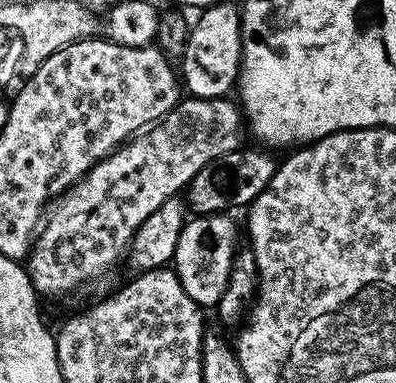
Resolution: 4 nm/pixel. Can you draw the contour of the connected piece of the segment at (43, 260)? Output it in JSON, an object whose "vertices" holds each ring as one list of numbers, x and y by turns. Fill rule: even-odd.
{"vertices":[[193,95,187,99,188,100,186,100,186,98,179,99,178,105,176,105,161,122,155,123,149,130,143,131,141,134,127,140,126,143,123,144,121,148,117,148,111,156,105,156,103,160,98,161,98,165,96,165,87,176,82,177,77,184,72,185,66,192,63,192,61,196,53,201,44,223,37,233,29,257,24,264,26,271,30,274,30,280,34,283,35,292,41,294,43,297,54,296,60,292,74,292,77,288,84,287,85,284,94,284,97,280,104,279,105,276,113,270,114,263,116,263,121,256,123,259,123,257,127,255,130,241,133,240,136,230,146,218,152,214,156,214,156,209,159,206,164,206,164,202,168,202,168,198,178,196,179,193,189,185,191,178,200,170,204,170,204,166,208,166,208,162,212,162,216,158,220,158,229,152,235,152,235,150,240,147,241,140,238,139,241,138,242,132,244,136,244,113,235,101,233,104,230,98,203,100]]}

